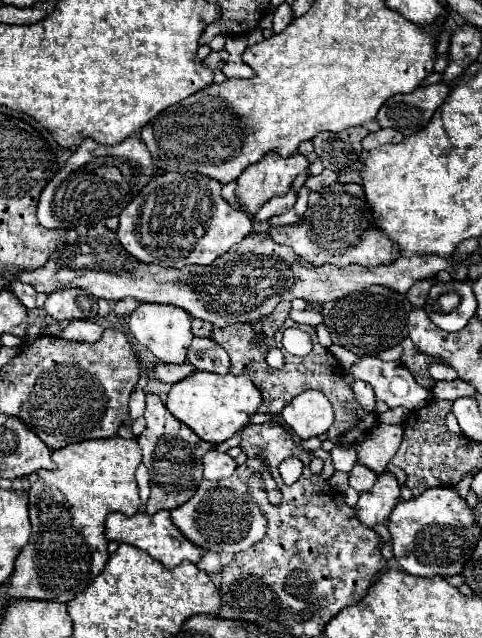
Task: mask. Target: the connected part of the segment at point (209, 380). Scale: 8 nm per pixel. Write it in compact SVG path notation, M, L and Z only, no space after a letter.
M194 372L192 378L184 378L184 382L174 384L166 400L166 408L174 418L186 424L198 438L212 444L220 444L248 426L250 416L258 412L260 404L262 396L250 378L210 372Z

